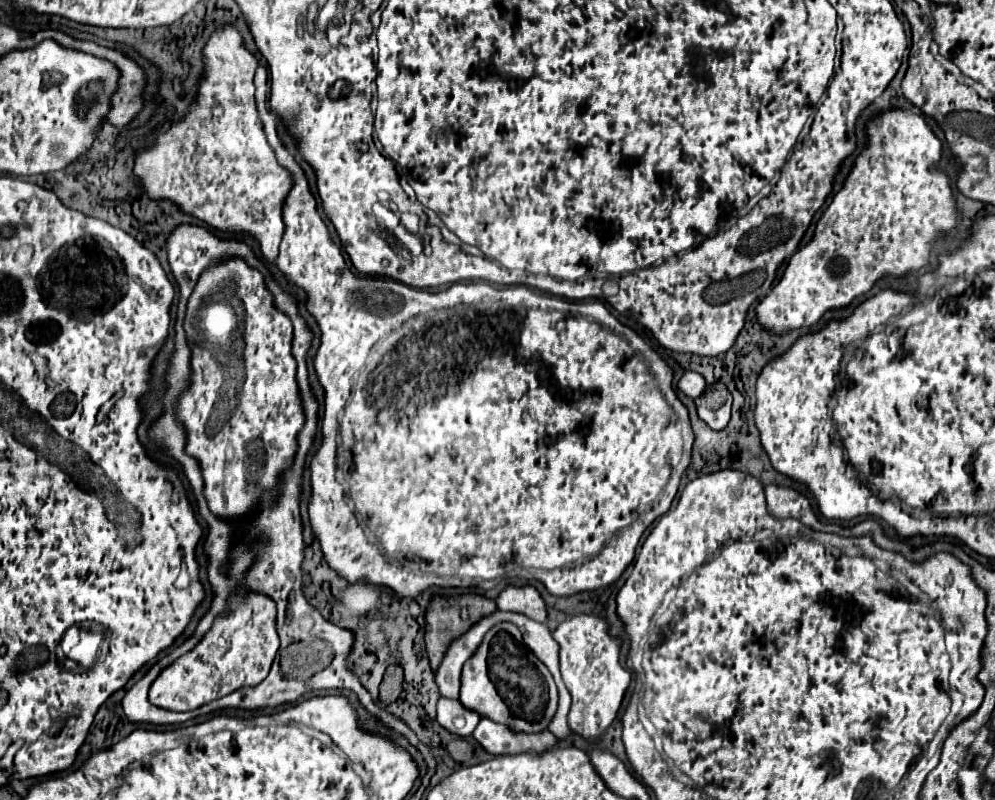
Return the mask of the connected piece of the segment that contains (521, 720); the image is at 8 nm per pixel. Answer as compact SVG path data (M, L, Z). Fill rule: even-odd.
M499 623L485 635L477 655L465 663L459 701L481 719L491 719L511 731L539 733L549 727L557 711L557 687L547 667L523 645L519 629L511 623Z

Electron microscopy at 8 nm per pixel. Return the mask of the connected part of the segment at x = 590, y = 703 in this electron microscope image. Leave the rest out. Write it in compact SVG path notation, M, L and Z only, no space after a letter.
M577 615L565 619L555 629L553 639L561 647L561 675L573 699L569 711L569 727L573 733L585 737L585 741L595 743L615 721L625 689L631 681L631 673L619 665L619 643L607 635L607 623L593 615Z

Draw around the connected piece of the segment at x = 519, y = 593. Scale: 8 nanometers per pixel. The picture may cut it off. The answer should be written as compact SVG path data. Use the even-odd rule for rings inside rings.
M509 585L499 597L497 597L497 607L501 611L513 611L513 613L521 613L533 621L545 623L547 621L547 607L541 599L541 595L537 593L535 587L527 585L527 587L513 587Z

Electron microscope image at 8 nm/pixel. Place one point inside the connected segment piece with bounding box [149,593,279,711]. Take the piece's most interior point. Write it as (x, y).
(238, 651)

